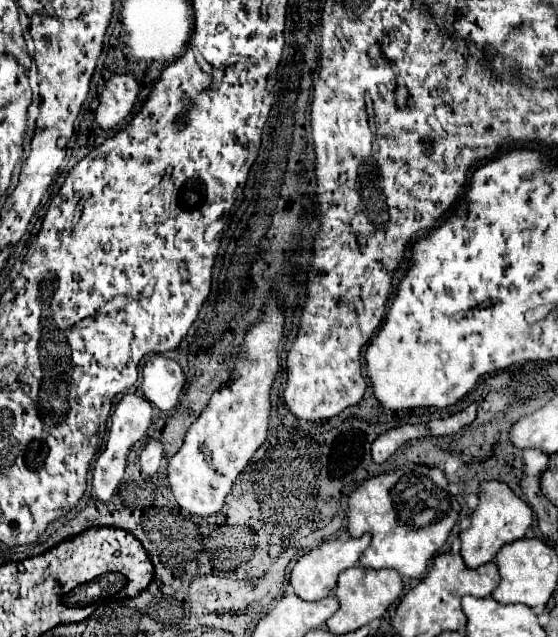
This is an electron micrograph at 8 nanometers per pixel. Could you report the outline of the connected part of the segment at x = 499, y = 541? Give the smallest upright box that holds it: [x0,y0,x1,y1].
[461,481,533,569]

